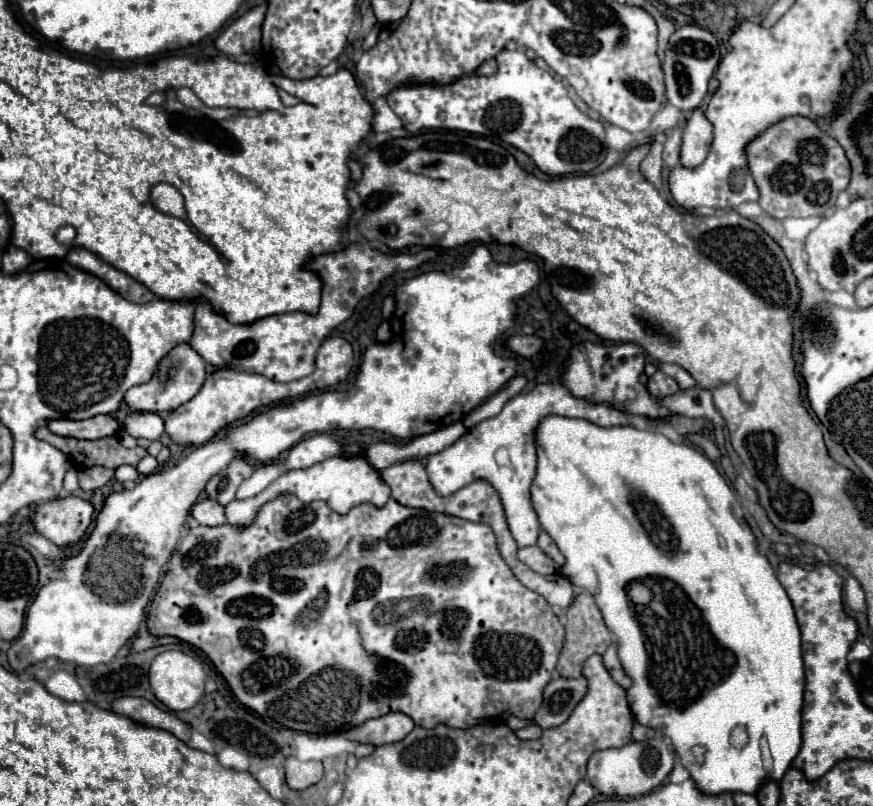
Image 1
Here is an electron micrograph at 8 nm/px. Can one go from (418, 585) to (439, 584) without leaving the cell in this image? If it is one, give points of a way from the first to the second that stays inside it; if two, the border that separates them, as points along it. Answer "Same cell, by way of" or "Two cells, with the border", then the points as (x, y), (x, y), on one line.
Same cell, by way of (429, 588)

